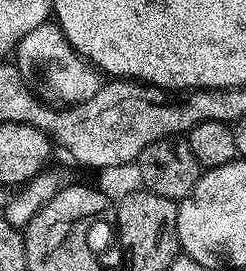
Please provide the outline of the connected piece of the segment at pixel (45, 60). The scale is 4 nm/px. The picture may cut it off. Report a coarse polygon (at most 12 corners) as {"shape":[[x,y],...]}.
{"shape":[[56,23],[16,45],[17,70],[46,103],[78,105],[103,84]]}

